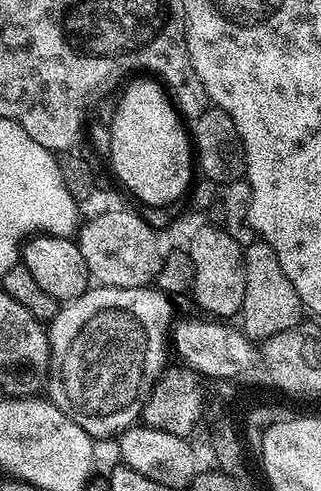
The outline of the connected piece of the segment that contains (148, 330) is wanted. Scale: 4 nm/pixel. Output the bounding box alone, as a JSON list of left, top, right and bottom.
[46,285,173,440]

